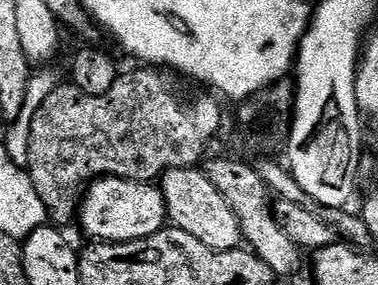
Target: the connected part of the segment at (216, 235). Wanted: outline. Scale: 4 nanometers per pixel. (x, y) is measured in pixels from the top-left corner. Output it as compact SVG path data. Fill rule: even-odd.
M199 168L166 171L159 178L158 187L164 196L168 221L175 228L186 231L186 235L194 235L198 243L206 243L206 247L218 251L235 249L241 244L240 224L234 211L230 211L230 203L218 195L218 187L214 187Z

